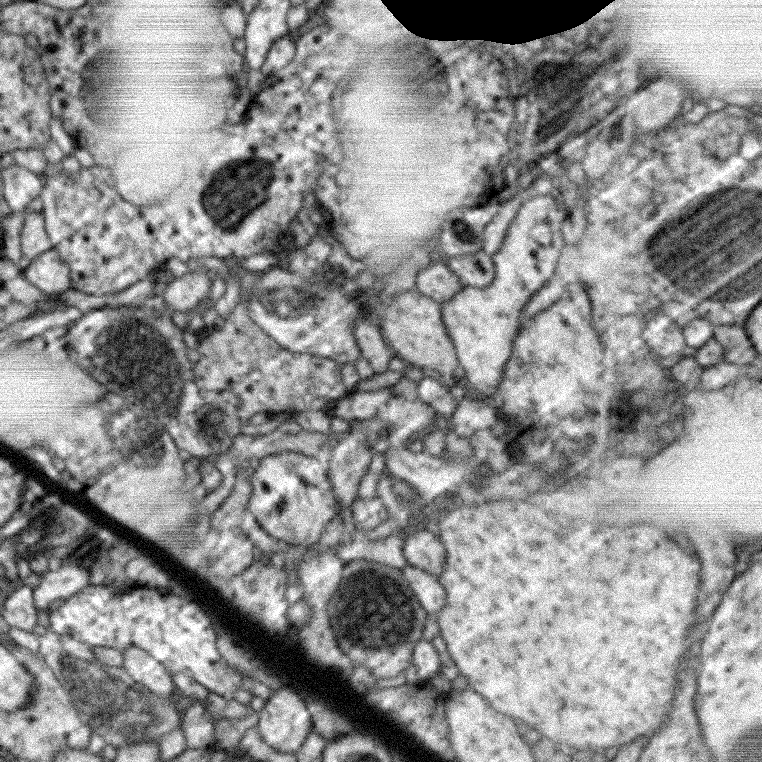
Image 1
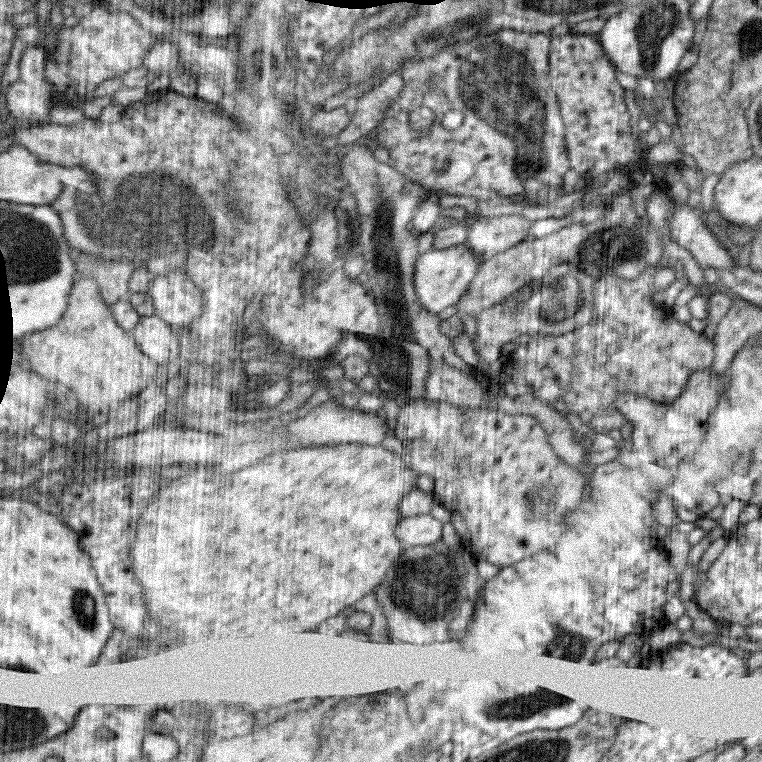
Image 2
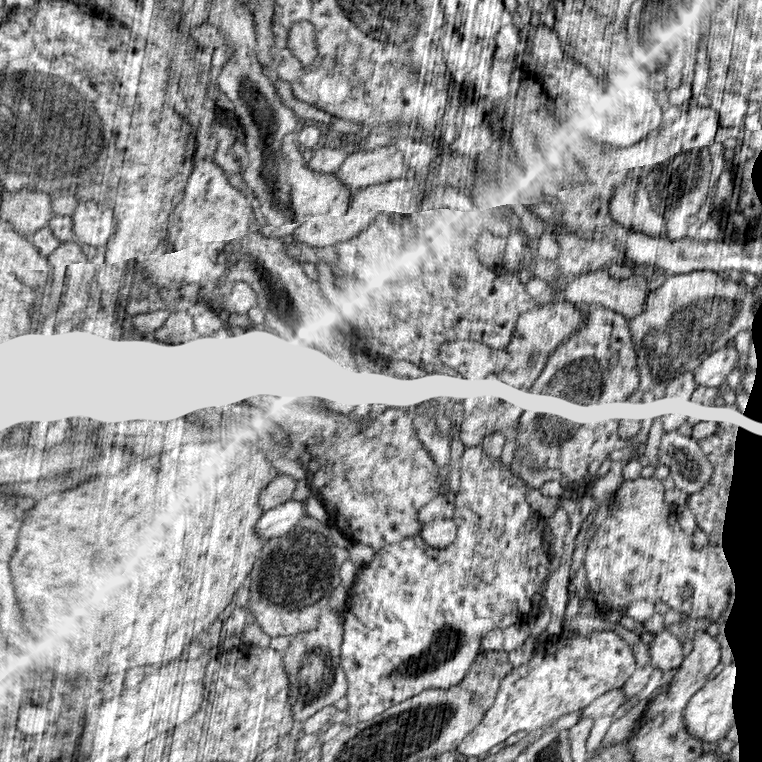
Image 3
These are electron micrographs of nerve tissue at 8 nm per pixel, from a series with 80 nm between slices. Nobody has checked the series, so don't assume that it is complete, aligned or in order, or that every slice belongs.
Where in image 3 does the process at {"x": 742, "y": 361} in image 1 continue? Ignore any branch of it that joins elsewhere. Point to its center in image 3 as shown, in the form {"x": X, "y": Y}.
{"x": 26, "y": 211}

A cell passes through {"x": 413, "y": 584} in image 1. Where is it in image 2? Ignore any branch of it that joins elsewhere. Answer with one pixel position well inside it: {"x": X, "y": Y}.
{"x": 417, "y": 530}

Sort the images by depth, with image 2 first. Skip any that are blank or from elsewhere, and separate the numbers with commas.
2, 3, 1

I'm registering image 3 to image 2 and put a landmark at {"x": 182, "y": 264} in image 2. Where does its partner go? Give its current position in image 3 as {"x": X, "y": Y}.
{"x": 102, "y": 186}

